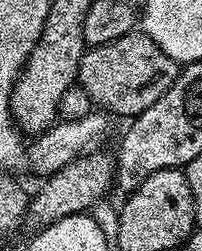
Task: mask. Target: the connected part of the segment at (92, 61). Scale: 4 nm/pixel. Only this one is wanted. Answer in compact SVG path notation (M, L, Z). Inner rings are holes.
M134 31L123 35L123 39L86 48L79 63L77 81L98 110L114 118L132 119L147 111L147 107L175 84L178 72L178 62L171 60L144 31Z

